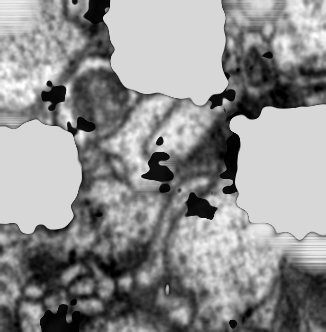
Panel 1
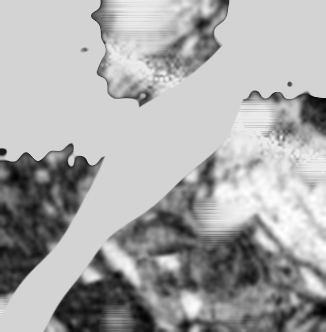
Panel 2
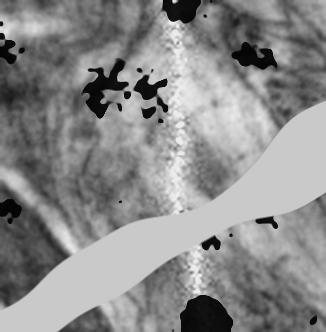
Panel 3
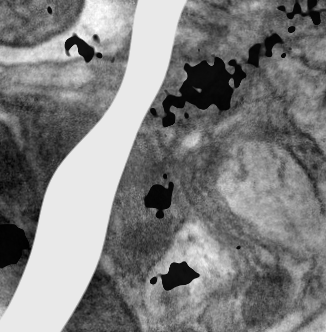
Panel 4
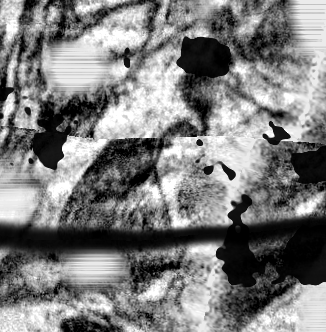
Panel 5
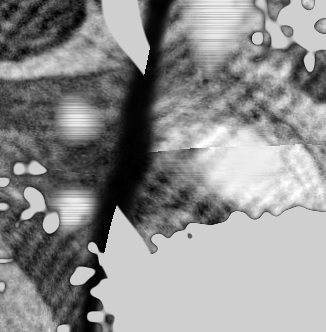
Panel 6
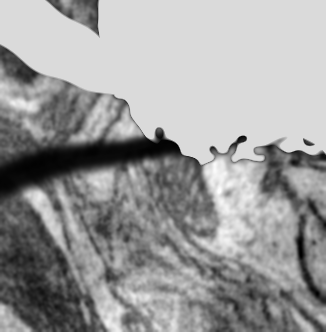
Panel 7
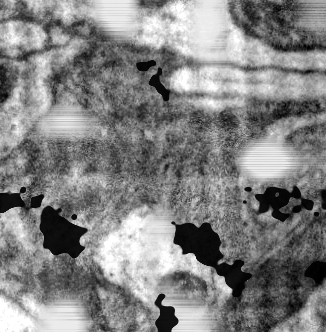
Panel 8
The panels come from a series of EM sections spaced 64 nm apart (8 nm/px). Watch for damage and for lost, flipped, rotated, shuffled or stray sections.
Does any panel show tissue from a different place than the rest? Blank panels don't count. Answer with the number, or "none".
1

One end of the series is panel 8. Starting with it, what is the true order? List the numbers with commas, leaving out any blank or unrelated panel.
8, 4, 6, 2, 3, 7, 5

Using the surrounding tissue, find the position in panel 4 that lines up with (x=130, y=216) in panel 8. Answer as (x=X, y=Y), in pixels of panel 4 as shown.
(x=205, y=220)

